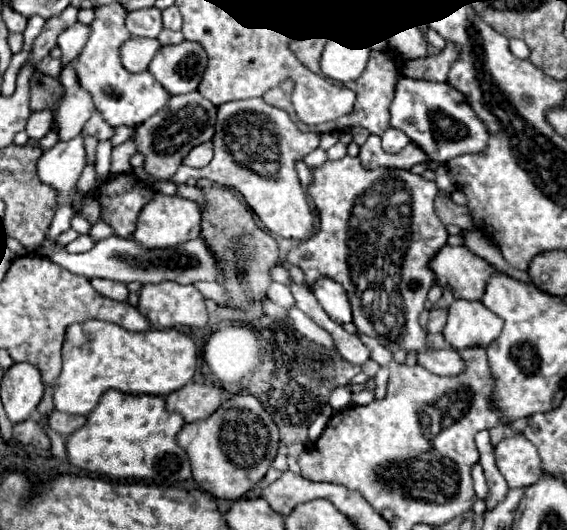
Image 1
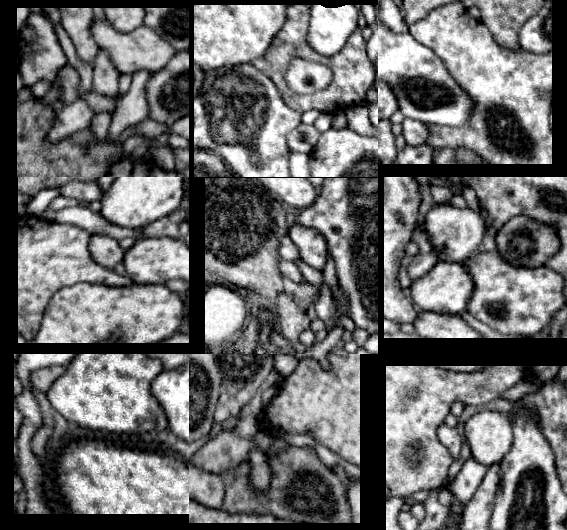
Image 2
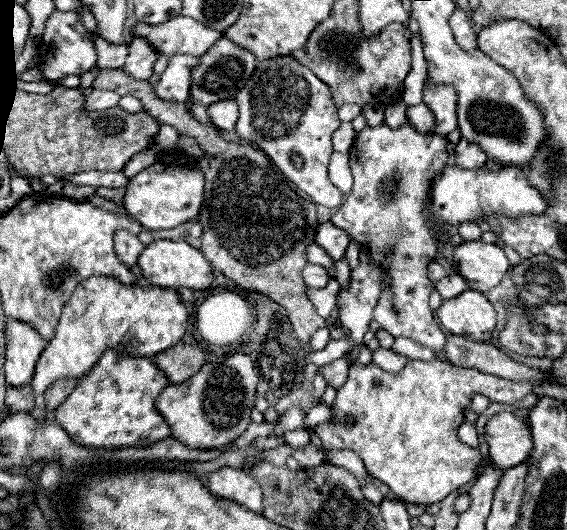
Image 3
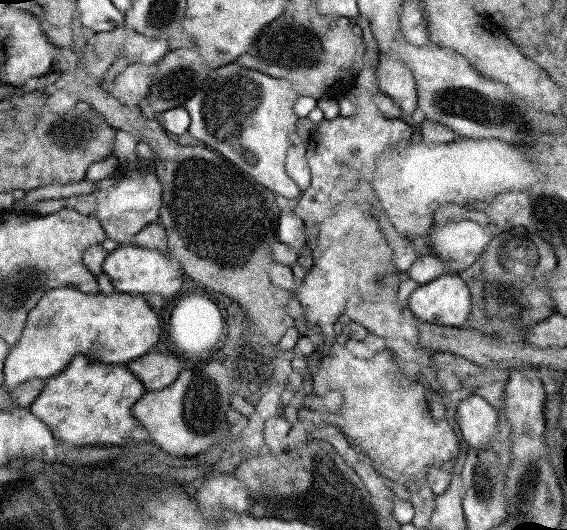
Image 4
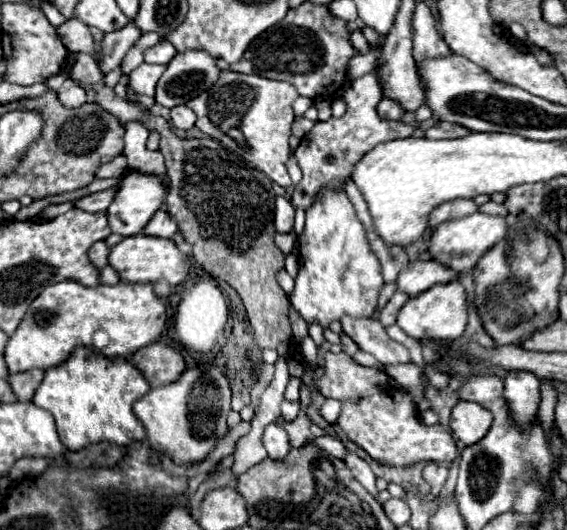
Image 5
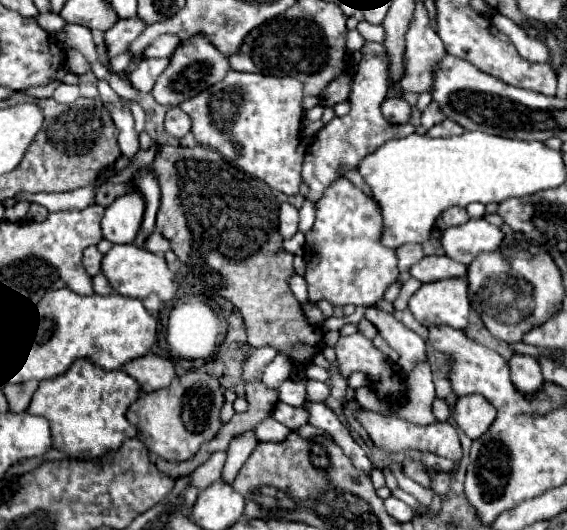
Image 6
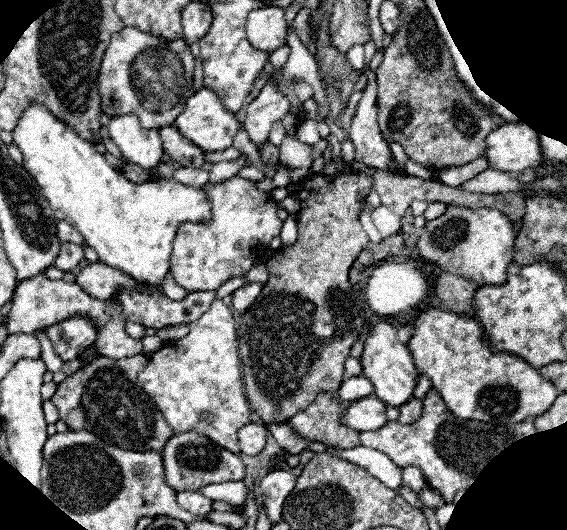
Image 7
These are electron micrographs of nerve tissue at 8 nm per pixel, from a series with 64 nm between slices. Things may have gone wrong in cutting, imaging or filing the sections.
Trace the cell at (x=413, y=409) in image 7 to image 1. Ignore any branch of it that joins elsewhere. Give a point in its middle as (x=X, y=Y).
(x=113, y=290)

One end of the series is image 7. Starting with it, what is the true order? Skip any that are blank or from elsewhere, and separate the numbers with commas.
7, 6, 5, 4, 3, 2, 1

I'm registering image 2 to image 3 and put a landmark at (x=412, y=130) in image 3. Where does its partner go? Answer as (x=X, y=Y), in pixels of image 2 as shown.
(x=377, y=129)

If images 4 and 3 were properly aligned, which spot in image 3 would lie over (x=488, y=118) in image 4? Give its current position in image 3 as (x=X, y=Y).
(x=523, y=140)

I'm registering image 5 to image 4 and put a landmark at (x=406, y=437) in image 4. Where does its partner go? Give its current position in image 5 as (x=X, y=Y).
(x=402, y=442)

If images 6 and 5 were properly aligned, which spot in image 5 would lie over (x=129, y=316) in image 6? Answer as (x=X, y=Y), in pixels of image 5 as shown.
(x=135, y=304)

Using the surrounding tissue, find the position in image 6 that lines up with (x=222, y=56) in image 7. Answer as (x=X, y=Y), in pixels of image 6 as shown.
(x=480, y=360)

